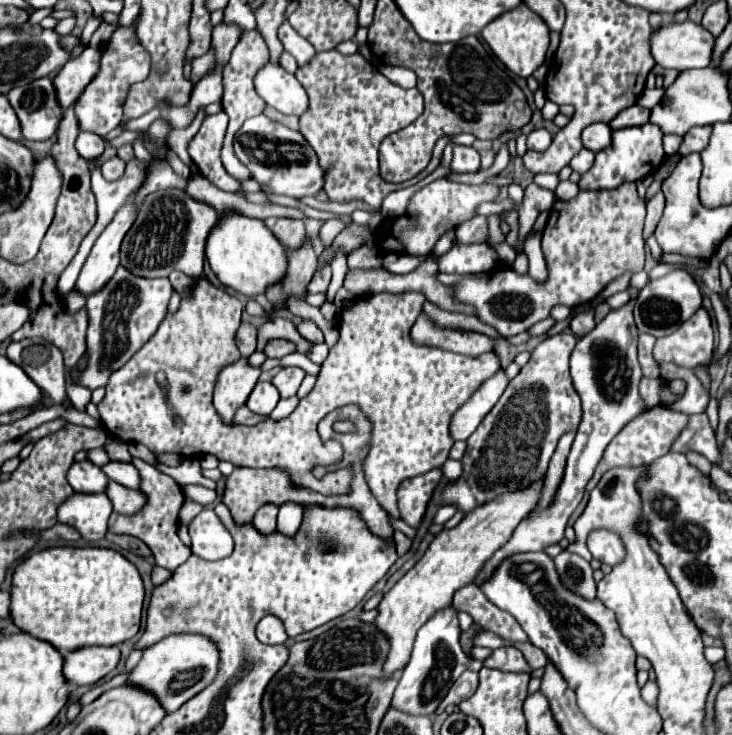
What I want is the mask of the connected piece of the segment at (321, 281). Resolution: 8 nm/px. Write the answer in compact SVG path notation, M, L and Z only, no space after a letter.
M324 267L324 269L316 271L316 275L312 277L312 281L308 285L308 293L324 293L330 285L330 277L332 277L330 267Z

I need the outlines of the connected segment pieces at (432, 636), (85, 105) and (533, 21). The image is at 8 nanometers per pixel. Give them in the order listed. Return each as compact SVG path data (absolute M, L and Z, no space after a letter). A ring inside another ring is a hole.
M450 605L436 611L426 625L420 627L412 651L412 659L404 669L404 675L394 691L392 705L410 715L432 715L440 699L448 693L452 683L466 671L476 671L476 661L468 659L458 643L458 611Z
M136 21L132 23L132 27L118 27L110 37L110 41L102 47L100 69L96 77L86 85L74 107L80 121L80 131L90 131L100 137L106 137L106 133L116 129L122 121L122 107L128 97L130 85L144 81L148 73L150 73L150 55L136 37Z
M524 3L518 9L506 11L504 15L498 15L492 23L488 23L488 27L484 27L484 31L482 31L482 37L490 45L494 55L510 71L514 71L520 77L530 77L542 65L548 43L550 43L546 23L540 19L540 15L530 11Z

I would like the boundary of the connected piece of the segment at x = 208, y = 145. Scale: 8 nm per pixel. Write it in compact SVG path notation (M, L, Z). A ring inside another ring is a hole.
M224 111L216 115L208 115L200 131L190 141L188 153L196 163L196 167L200 169L200 173L212 185L220 187L222 191L236 193L236 191L242 191L240 183L234 177L230 177L220 163L220 147L226 133L226 125L228 125L228 115L224 115Z

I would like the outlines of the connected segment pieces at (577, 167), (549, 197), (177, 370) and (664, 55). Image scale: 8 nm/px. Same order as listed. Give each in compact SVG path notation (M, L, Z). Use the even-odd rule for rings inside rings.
M582 149L582 151L570 161L570 167L572 167L574 171L578 171L578 173L586 173L586 171L592 167L592 163L594 163L594 153L588 151L588 149Z
M530 183L524 191L524 199L518 207L518 223L520 223L520 239L524 239L524 235L528 235L528 231L532 229L534 221L538 219L538 215L542 211L548 211L552 207L552 203L556 201L554 193L548 189L538 187L536 183Z
M200 279L194 287L192 297L184 299L180 309L160 323L154 337L124 367L110 375L106 395L98 403L100 421L106 433L114 439L120 439L124 443L142 443L154 453L178 453L184 457L210 453L216 455L220 461L228 461L236 467L280 467L288 471L294 487L314 489L318 485L318 479L314 479L312 469L318 465L334 465L343 456L342 446L334 439L322 443L316 431L318 421L338 407L358 403L360 409L374 423L371 446L362 463L365 479L388 517L400 519L400 511L396 505L396 491L400 483L416 475L428 473L436 465L444 465L454 445L448 433L448 425L454 411L462 407L472 397L472 393L500 369L496 353L468 357L436 347L416 345L410 337L410 329L416 317L422 313L424 303L424 293L416 291L356 297L350 309L340 311L340 319L336 321L340 331L338 343L330 347L330 355L322 363L314 389L304 399L300 399L300 405L294 409L294 413L280 421L268 417L254 427L232 427L224 425L220 415L216 415L216 409L212 405L212 391L224 363L228 365L240 359L234 335L240 327L242 303L234 295L224 293L224 289L214 287L208 279Z
M666 21L650 35L650 53L662 67L684 71L700 69L710 63L714 37L698 23Z

